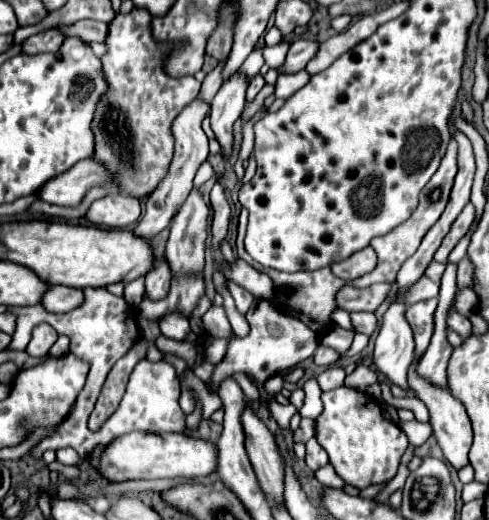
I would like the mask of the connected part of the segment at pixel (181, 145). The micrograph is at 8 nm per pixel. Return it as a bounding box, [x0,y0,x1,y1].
[133,99,209,237]

